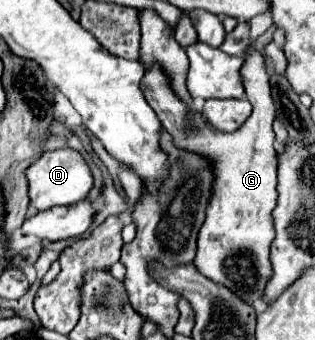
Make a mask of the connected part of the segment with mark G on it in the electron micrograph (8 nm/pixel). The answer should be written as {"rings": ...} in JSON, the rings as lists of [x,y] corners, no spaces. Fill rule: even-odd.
{"rings":[[[253,46],[247,48],[241,76],[245,82],[245,96],[251,102],[253,112],[249,120],[233,134],[211,128],[201,112],[189,114],[189,108],[175,94],[171,78],[159,64],[145,70],[141,92],[159,116],[163,128],[172,135],[175,146],[205,156],[213,166],[213,194],[205,210],[205,222],[199,230],[197,256],[193,264],[203,276],[225,284],[251,304],[263,296],[265,284],[271,278],[269,246],[275,238],[271,212],[277,204],[277,152],[273,148],[275,106],[271,100],[265,58]]]}

